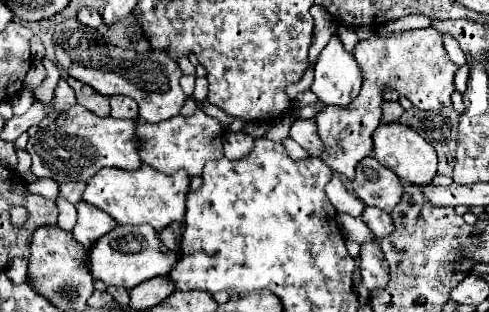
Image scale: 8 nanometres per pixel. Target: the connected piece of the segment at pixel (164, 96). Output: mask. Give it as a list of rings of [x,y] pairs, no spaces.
[[[68,19],[58,23],[54,31],[54,47],[56,47],[56,63],[70,77],[88,83],[102,95],[130,95],[136,99],[140,107],[140,119],[148,123],[156,123],[162,119],[176,117],[188,99],[188,95],[180,89],[178,81],[182,71],[174,59],[160,51],[144,51],[136,53],[132,49],[120,49],[104,45],[104,35],[92,27],[82,25],[76,19]]]

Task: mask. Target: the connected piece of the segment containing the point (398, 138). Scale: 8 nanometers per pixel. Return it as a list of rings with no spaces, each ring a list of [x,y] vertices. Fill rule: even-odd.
[[[402,123],[380,125],[374,131],[374,157],[384,167],[394,171],[400,177],[400,181],[404,181],[404,183],[428,185],[436,175],[436,165],[438,165],[436,151],[432,149],[432,145],[428,145],[428,141],[424,141],[424,137],[420,137],[414,129],[410,129]]]

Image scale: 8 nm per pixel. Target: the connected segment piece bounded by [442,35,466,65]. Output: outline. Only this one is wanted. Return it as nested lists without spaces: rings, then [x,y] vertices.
[[[442,35],[442,43],[444,43],[444,49],[446,49],[448,57],[450,57],[456,65],[464,65],[464,63],[466,63],[466,57],[464,57],[462,49],[460,49],[454,41],[450,41],[448,35]]]

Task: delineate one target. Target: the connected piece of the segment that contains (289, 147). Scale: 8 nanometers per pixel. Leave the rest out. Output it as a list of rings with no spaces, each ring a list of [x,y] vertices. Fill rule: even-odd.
[[[292,137],[282,139],[282,145],[284,145],[284,149],[286,149],[286,155],[288,155],[288,157],[292,157],[292,159],[308,158],[308,153],[306,153],[298,143],[294,143],[294,141],[292,141]]]

